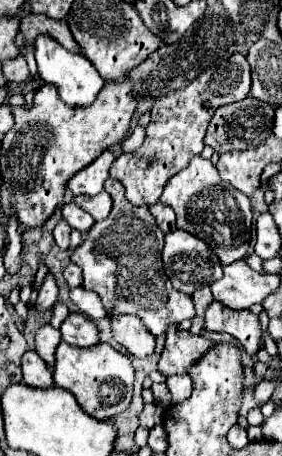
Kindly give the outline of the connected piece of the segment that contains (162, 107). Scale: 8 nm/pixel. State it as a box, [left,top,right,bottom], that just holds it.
[110,53,250,205]

